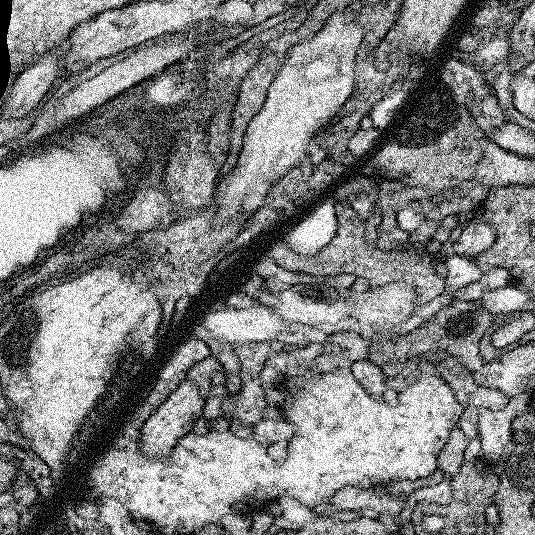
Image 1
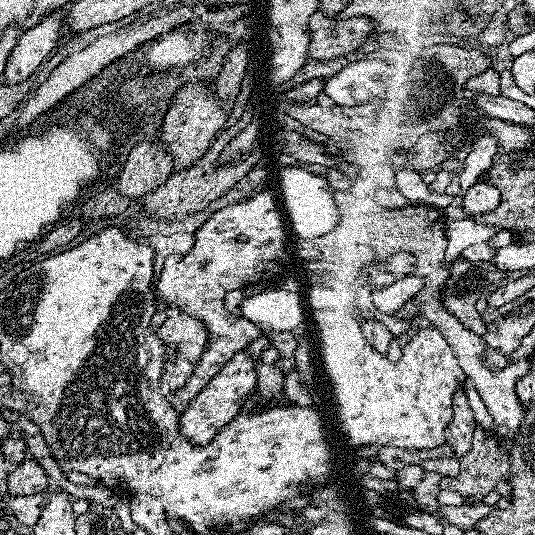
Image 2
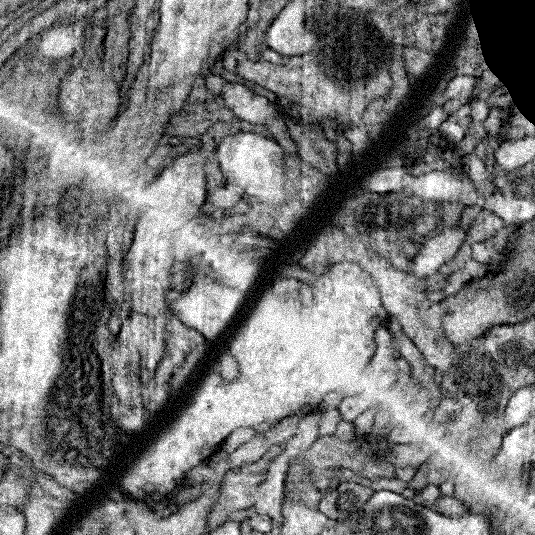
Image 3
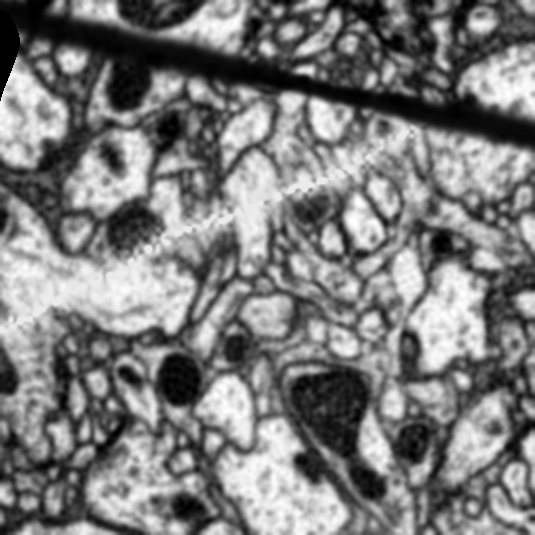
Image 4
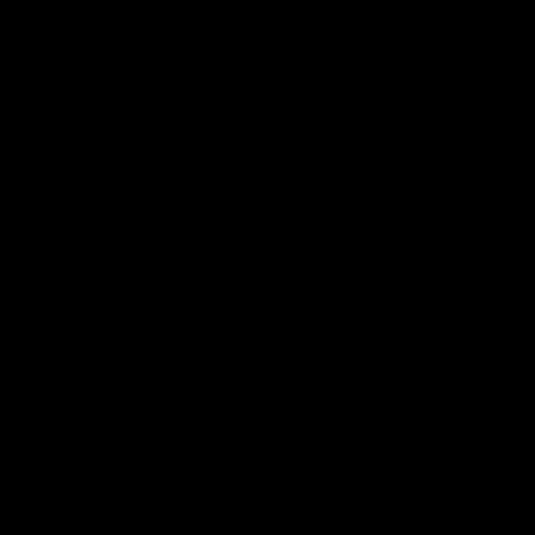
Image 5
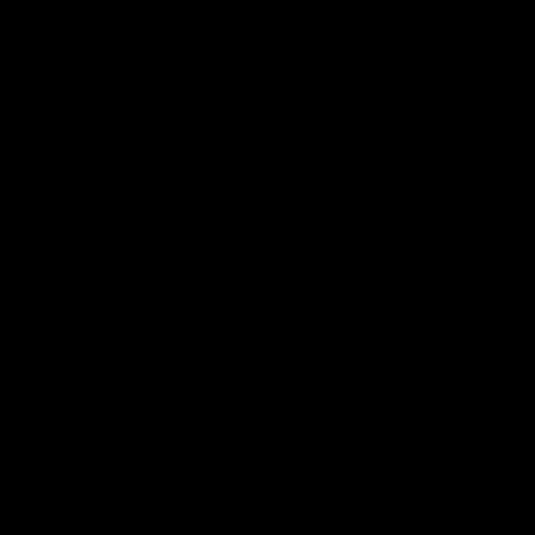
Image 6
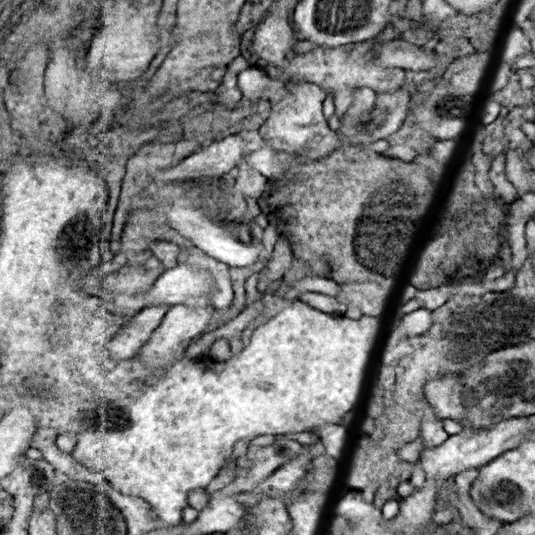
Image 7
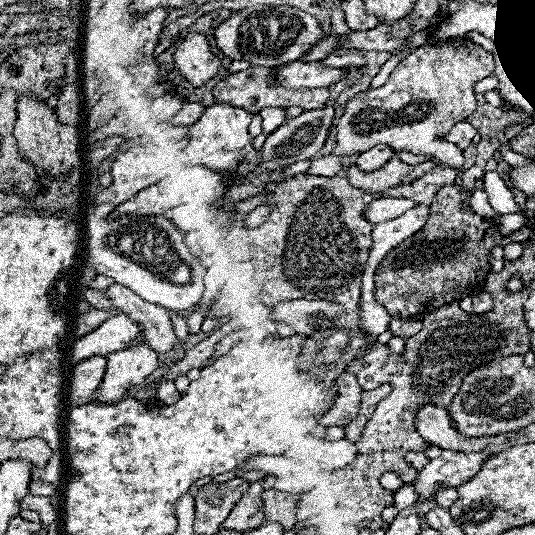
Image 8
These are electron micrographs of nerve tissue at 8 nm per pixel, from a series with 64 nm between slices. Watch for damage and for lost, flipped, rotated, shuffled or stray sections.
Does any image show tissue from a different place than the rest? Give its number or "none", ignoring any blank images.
4

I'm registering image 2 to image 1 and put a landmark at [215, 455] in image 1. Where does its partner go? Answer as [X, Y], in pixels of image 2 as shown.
[264, 439]

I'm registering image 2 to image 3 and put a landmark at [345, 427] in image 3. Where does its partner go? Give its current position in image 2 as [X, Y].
[382, 475]

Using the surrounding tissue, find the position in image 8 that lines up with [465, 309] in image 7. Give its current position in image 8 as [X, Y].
[441, 334]

